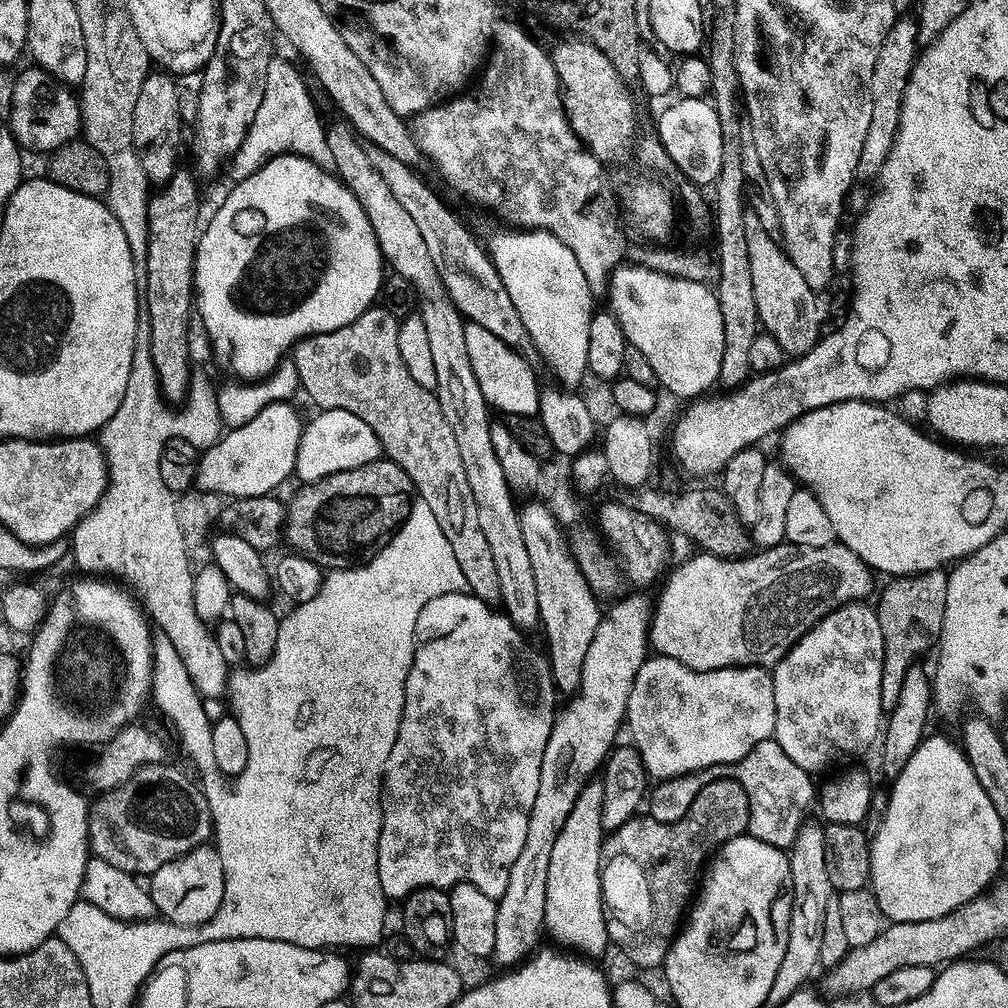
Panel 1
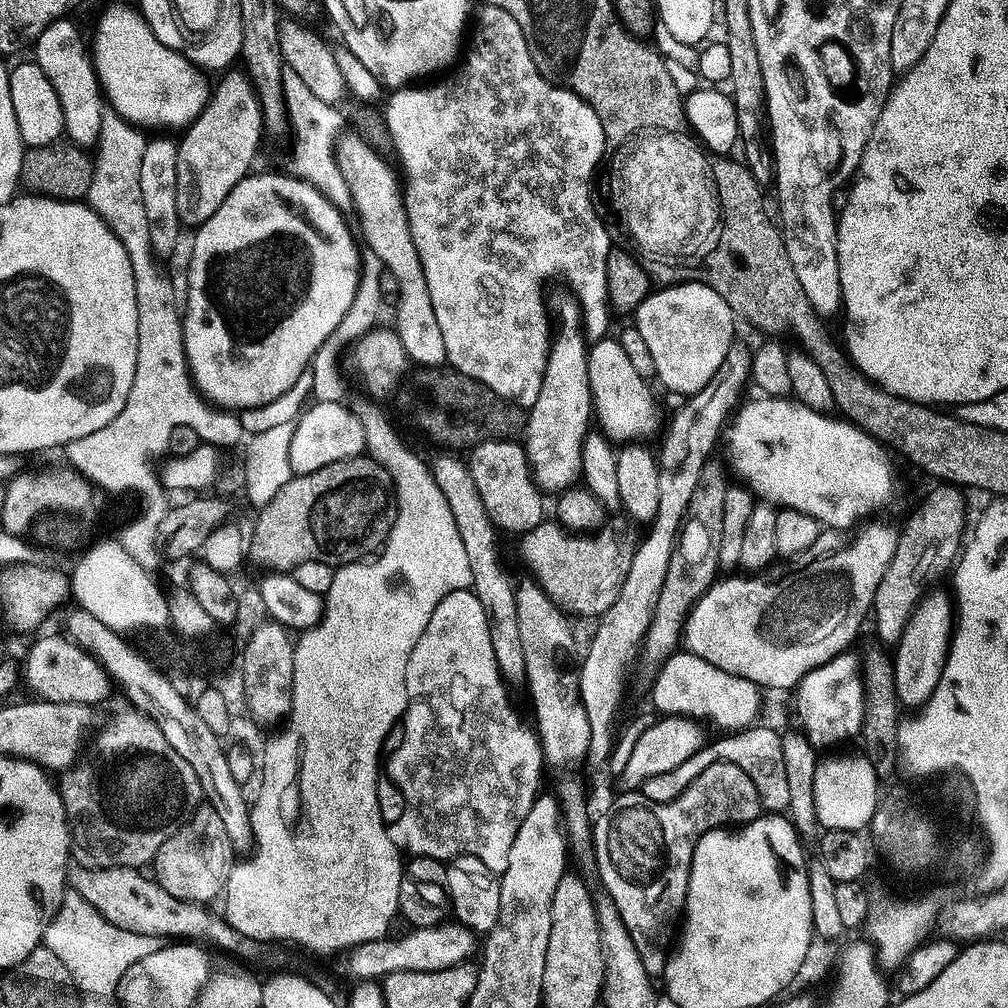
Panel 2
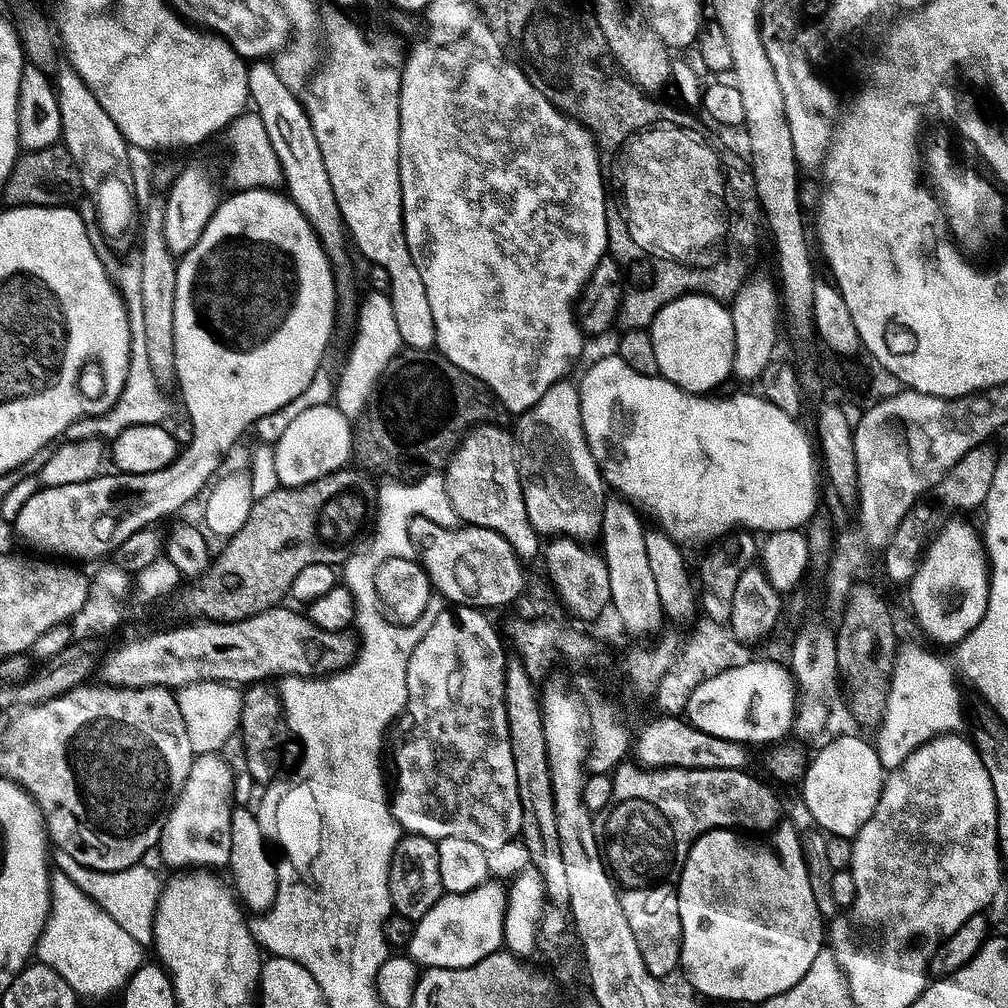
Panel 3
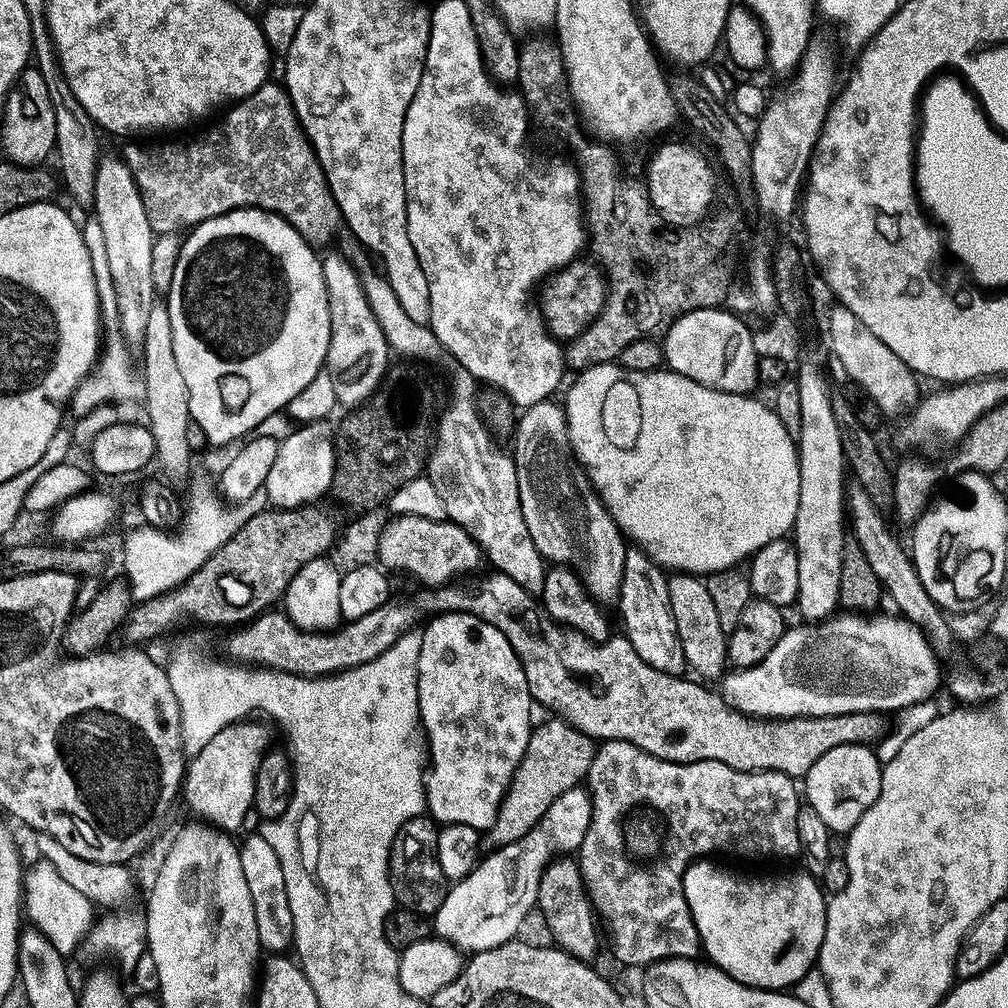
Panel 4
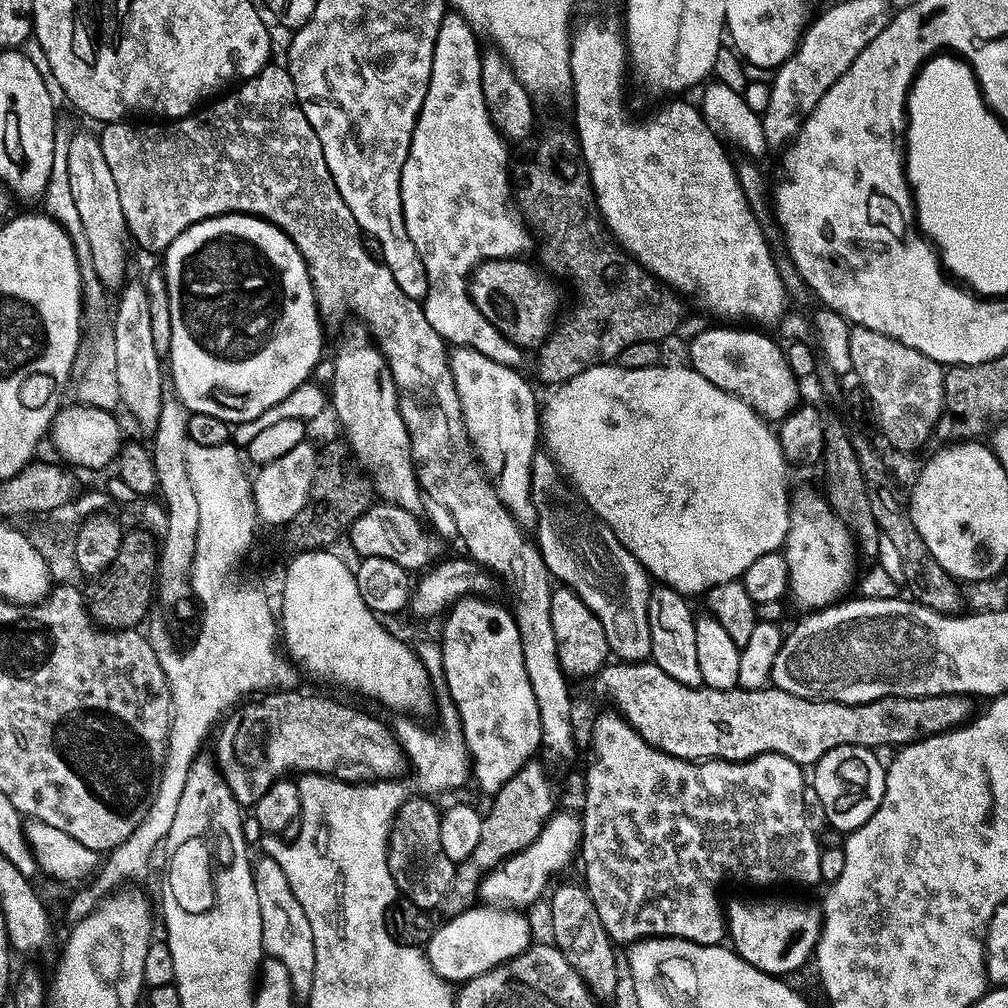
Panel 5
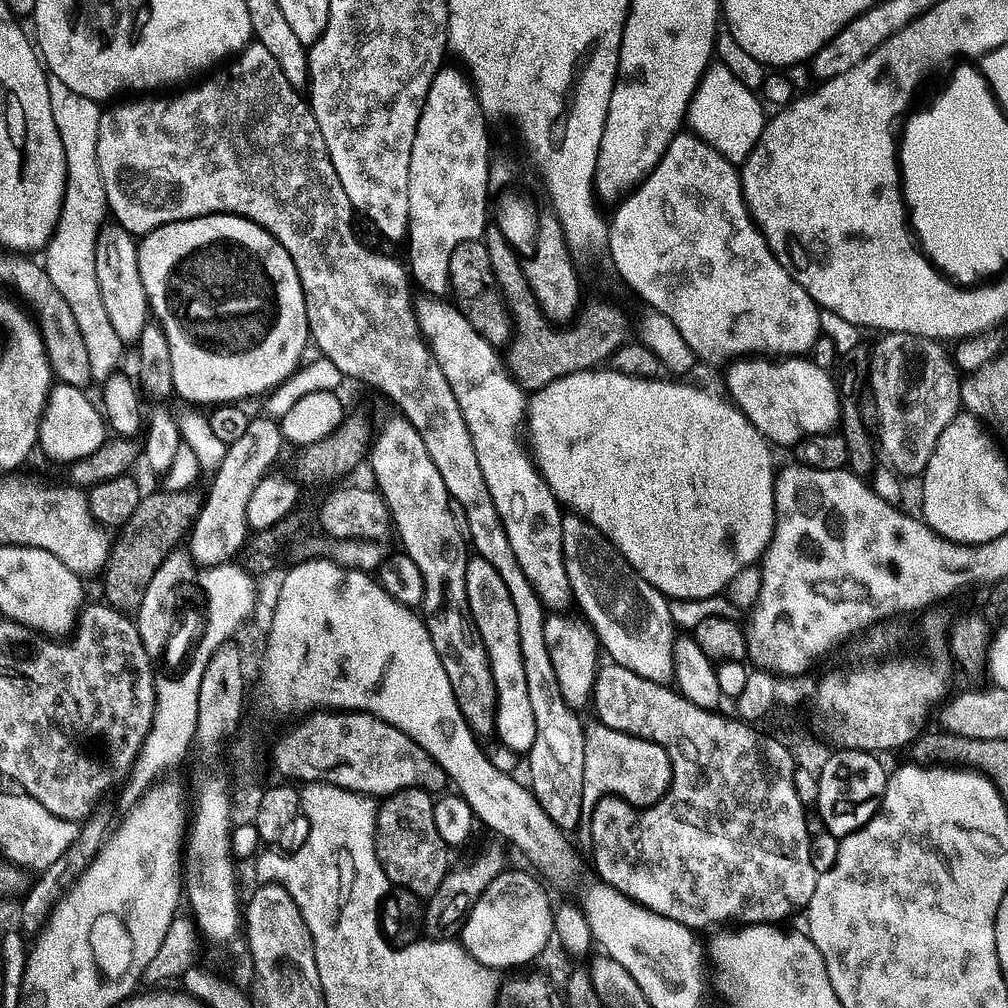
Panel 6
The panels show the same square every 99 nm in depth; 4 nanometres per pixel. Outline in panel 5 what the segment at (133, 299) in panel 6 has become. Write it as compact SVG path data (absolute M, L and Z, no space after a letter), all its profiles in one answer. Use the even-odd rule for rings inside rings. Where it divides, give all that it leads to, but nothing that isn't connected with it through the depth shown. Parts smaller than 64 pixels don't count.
M78 132L73 135L70 146L70 182L86 240L90 243L95 273L106 291L121 291L128 280L128 224L122 211L121 195L115 185L114 174L111 173L99 139L94 134L92 136Z

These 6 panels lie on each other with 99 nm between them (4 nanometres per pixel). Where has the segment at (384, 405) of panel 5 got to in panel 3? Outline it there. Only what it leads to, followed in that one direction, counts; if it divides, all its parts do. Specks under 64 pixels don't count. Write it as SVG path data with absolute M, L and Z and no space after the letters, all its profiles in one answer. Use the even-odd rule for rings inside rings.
M272 62L253 63L248 69L248 77L250 104L255 115L260 116L262 122L266 122L270 146L274 146L274 154L278 154L284 170L287 195L296 203L298 210L302 210L330 258L332 270L336 273L339 307L355 309L358 295L356 296L356 280L352 277L353 253L350 251L348 228L344 225L342 210L334 198L334 186L330 186L330 174L326 174L326 162L322 162L322 150L318 146L318 138L314 138L314 126L308 117L308 109L302 103L301 97L292 93L278 78Z

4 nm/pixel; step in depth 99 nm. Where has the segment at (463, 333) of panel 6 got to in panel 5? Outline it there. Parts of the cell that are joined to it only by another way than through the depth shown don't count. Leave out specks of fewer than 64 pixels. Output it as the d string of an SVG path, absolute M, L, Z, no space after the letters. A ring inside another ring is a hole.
M456 348L455 351L451 353L450 359L452 362L452 373L454 374L454 386L458 386L458 398L462 398L462 414L466 422L466 430L468 431L468 437L472 439L472 447L475 448L477 457L480 463L484 465L485 472L488 473L492 483L496 486L497 492L500 493L500 500L508 507L512 517L519 522L521 528L525 530L535 529L537 503L532 491L532 471L536 466L536 457L542 448L542 404L536 401L535 390L519 376L521 373L515 368L502 366L498 362L486 358L486 354L478 354L473 348Z

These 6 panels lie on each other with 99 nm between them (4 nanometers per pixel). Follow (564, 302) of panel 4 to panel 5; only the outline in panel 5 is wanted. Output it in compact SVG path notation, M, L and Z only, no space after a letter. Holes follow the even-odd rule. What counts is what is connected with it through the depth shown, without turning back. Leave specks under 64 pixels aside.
M524 260L484 261L469 277L469 292L482 316L510 343L525 352L536 352L554 331L560 294L545 271L538 271L526 263Z

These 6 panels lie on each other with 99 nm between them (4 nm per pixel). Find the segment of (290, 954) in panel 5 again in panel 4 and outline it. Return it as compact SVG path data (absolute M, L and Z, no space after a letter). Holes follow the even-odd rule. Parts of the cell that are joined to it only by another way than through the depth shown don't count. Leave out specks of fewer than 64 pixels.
M255 834L243 841L240 857L246 882L250 882L250 898L254 898L261 949L268 954L287 953L294 944L294 913L290 910L290 894L286 894L286 874L282 874L282 862L278 862L278 853L262 834Z

